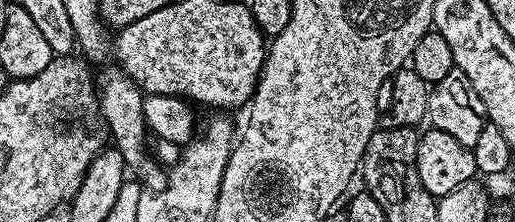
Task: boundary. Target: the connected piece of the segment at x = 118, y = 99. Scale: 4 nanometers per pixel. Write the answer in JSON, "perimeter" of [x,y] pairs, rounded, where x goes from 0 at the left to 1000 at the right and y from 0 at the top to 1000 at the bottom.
{"perimeter":[[[217,311],[204,338],[204,360],[192,374],[192,482],[196,464],[196,518],[219,604],[217,658],[243,712],[245,757],[258,770],[283,865],[315,860],[324,802],[322,757],[313,757],[293,703],[282,685],[282,450],[272,392],[266,392],[233,311]]]}

